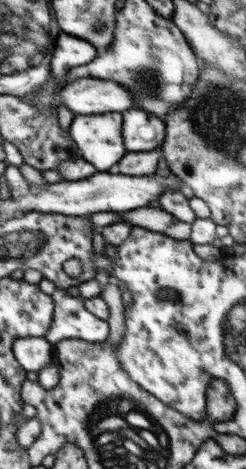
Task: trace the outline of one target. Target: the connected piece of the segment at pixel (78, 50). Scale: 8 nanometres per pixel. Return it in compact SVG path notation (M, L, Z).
M65 32L54 39L52 45L51 69L55 84L65 78L68 69L92 63L99 53L86 39Z

